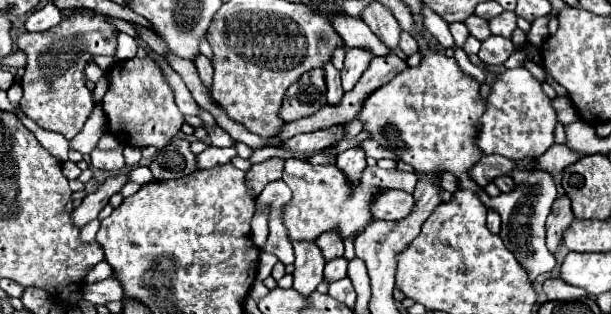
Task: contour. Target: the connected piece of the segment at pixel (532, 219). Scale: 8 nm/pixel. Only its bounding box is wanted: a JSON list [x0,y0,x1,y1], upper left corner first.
[485,161,557,279]

